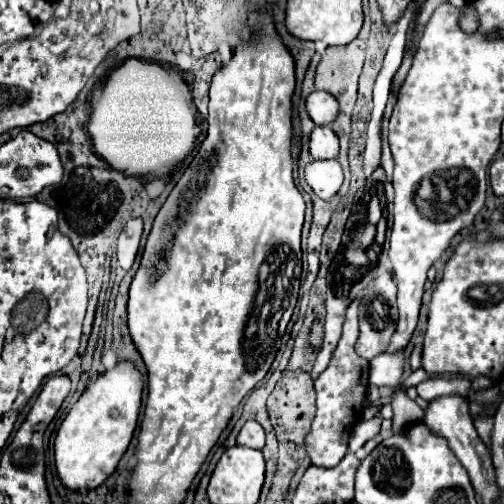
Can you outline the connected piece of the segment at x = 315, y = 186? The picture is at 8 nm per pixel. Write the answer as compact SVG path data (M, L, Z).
M324 159L324 161L312 161L306 167L304 173L308 185L312 187L312 191L320 197L320 199L332 199L338 189L344 183L344 175L342 175L342 167L336 159Z

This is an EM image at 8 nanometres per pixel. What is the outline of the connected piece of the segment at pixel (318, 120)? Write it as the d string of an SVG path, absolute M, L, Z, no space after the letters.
M314 91L306 99L306 109L316 125L332 125L338 117L340 105L334 95L326 91Z

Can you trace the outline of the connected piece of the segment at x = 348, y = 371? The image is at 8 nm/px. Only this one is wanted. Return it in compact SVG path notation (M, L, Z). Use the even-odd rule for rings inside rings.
M356 297L348 305L344 327L342 327L342 337L336 345L336 351L332 353L328 367L314 381L314 387L318 393L318 401L316 401L318 413L316 413L310 433L306 437L306 451L312 459L312 465L318 465L318 467L334 467L340 463L340 459L348 451L350 431L362 419L362 411L364 411L362 401L366 399L366 393L368 393L368 361L358 357L354 351L354 343L358 339L360 301L362 301L362 297Z

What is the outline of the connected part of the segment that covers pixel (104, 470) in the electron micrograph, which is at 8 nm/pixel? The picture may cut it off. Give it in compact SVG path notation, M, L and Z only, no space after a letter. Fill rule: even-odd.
M118 361L114 369L98 375L68 411L54 439L54 459L62 483L68 489L94 489L118 467L126 453L142 407L144 379L132 361Z

